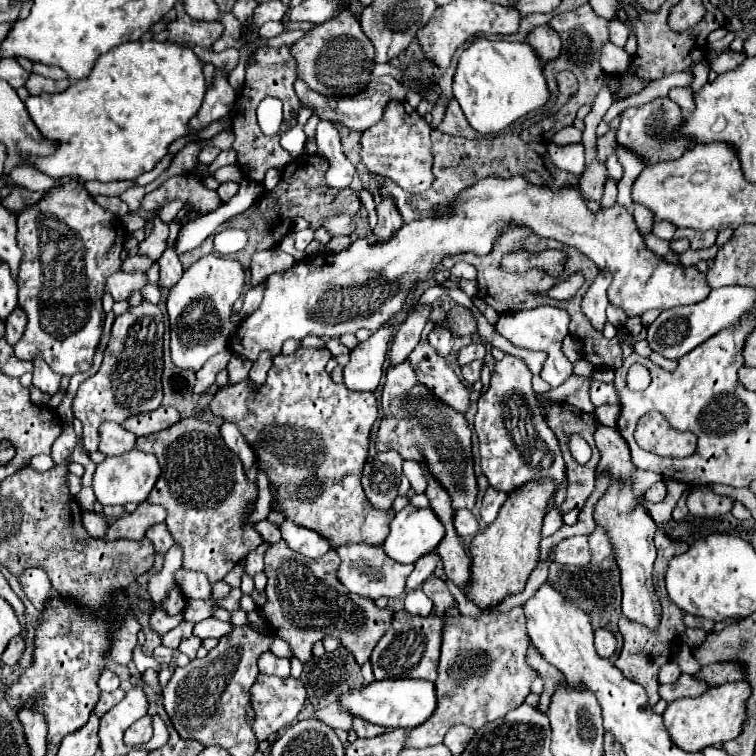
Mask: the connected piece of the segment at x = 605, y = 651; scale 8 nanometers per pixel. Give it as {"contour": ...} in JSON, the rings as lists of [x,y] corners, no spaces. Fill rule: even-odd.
{"contour":[[[596,629],[596,639],[594,639],[594,643],[596,643],[598,655],[602,655],[602,657],[612,657],[614,651],[616,651],[616,639],[614,639],[614,635],[612,635],[610,631],[606,631],[606,629]]]}

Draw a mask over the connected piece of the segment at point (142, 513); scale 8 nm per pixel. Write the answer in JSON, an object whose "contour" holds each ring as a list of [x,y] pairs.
{"contour":[[[144,501],[144,503],[140,503],[140,507],[134,513],[114,519],[104,533],[104,539],[106,541],[114,541],[114,539],[138,541],[144,537],[148,527],[162,523],[164,519],[166,519],[166,511],[162,507],[150,505],[148,501]]]}

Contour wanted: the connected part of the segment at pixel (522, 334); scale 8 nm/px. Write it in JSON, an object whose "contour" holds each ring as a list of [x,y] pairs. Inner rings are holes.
{"contour":[[[542,305],[542,307],[536,307],[536,309],[502,315],[496,323],[496,331],[516,347],[531,349],[532,351],[544,351],[550,357],[555,357],[555,364],[544,364],[540,376],[551,388],[556,388],[573,373],[573,364],[562,352],[562,341],[568,335],[568,319],[570,319],[570,315],[564,309],[552,307],[552,305]],[[555,368],[558,371],[567,370],[567,372],[555,372]]]}

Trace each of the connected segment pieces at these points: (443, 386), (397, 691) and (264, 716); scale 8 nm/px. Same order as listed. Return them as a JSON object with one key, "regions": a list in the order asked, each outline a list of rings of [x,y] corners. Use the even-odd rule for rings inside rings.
{"regions":[[[[420,341],[408,359],[418,371],[418,381],[430,387],[438,399],[462,413],[468,411],[468,389],[460,383],[454,369],[436,353],[428,341]]],[[[382,679],[372,681],[366,687],[352,689],[338,697],[338,703],[352,715],[368,723],[382,725],[386,729],[412,729],[424,723],[436,707],[436,691],[432,681],[414,681],[414,679]]],[[[258,675],[252,685],[252,707],[256,711],[256,721],[294,721],[306,701],[306,687],[300,679],[294,677],[276,677],[276,675]]]]}

